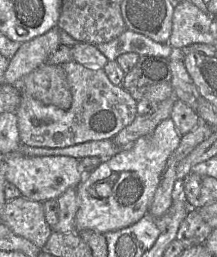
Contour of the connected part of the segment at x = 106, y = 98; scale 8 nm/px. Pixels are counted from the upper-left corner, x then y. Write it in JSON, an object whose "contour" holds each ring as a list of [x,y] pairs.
{"contour":[[[74,60],[60,66],[66,73],[72,105],[70,109],[62,110],[54,105],[46,105],[21,91],[16,114],[22,145],[64,148],[90,141],[113,140],[137,117],[137,100],[123,87],[114,85],[104,69],[88,68]]]}

